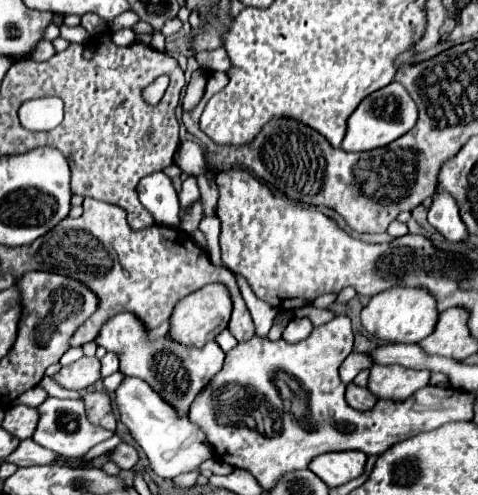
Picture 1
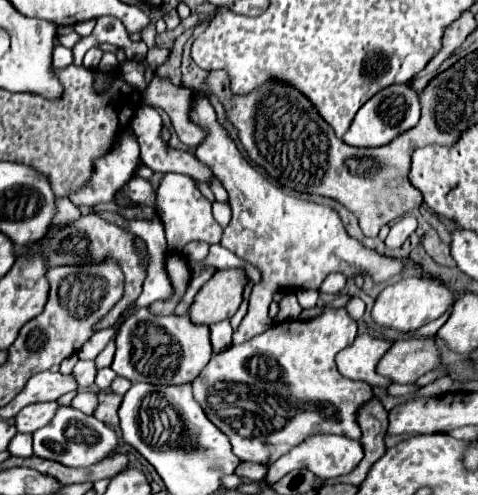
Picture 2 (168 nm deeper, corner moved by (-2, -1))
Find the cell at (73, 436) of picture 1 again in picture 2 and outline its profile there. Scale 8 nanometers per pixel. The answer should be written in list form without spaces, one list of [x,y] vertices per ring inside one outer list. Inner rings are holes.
[[[62,406],[48,426],[36,430],[34,444],[32,444],[34,456],[54,460],[54,462],[60,462],[70,468],[86,468],[86,466],[98,464],[100,460],[114,454],[116,446],[118,446],[118,434],[114,432],[114,428],[110,428],[104,422],[96,420],[94,416],[86,416],[70,406]]]

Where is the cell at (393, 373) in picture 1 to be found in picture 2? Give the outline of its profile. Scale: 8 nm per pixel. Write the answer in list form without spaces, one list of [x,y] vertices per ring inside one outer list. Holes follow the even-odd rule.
[[[410,338],[392,344],[378,362],[378,372],[396,384],[412,384],[442,364],[434,338]]]

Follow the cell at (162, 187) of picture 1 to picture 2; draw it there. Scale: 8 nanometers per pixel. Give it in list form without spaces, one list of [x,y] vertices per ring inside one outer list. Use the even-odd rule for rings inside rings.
[[[132,178],[128,180],[120,190],[118,190],[122,196],[126,196],[132,204],[147,205],[154,210],[154,202],[156,200],[156,193],[154,188],[150,186],[148,180],[144,178]]]

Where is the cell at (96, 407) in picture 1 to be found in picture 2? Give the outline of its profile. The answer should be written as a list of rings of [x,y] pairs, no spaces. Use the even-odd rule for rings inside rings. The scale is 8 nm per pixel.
[[[100,392],[98,400],[100,400],[100,404],[98,404],[94,416],[98,420],[102,420],[104,424],[108,424],[108,426],[119,424],[119,417],[116,412],[118,412],[118,406],[122,402],[122,396],[118,396],[114,392]]]

